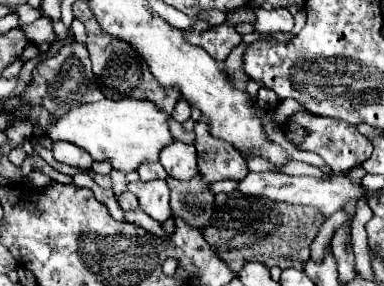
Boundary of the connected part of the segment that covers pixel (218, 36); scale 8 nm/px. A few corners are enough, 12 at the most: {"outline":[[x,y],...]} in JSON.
{"outline":[[222,23],[206,35],[184,31],[190,43],[218,61],[242,43],[232,25]]}

